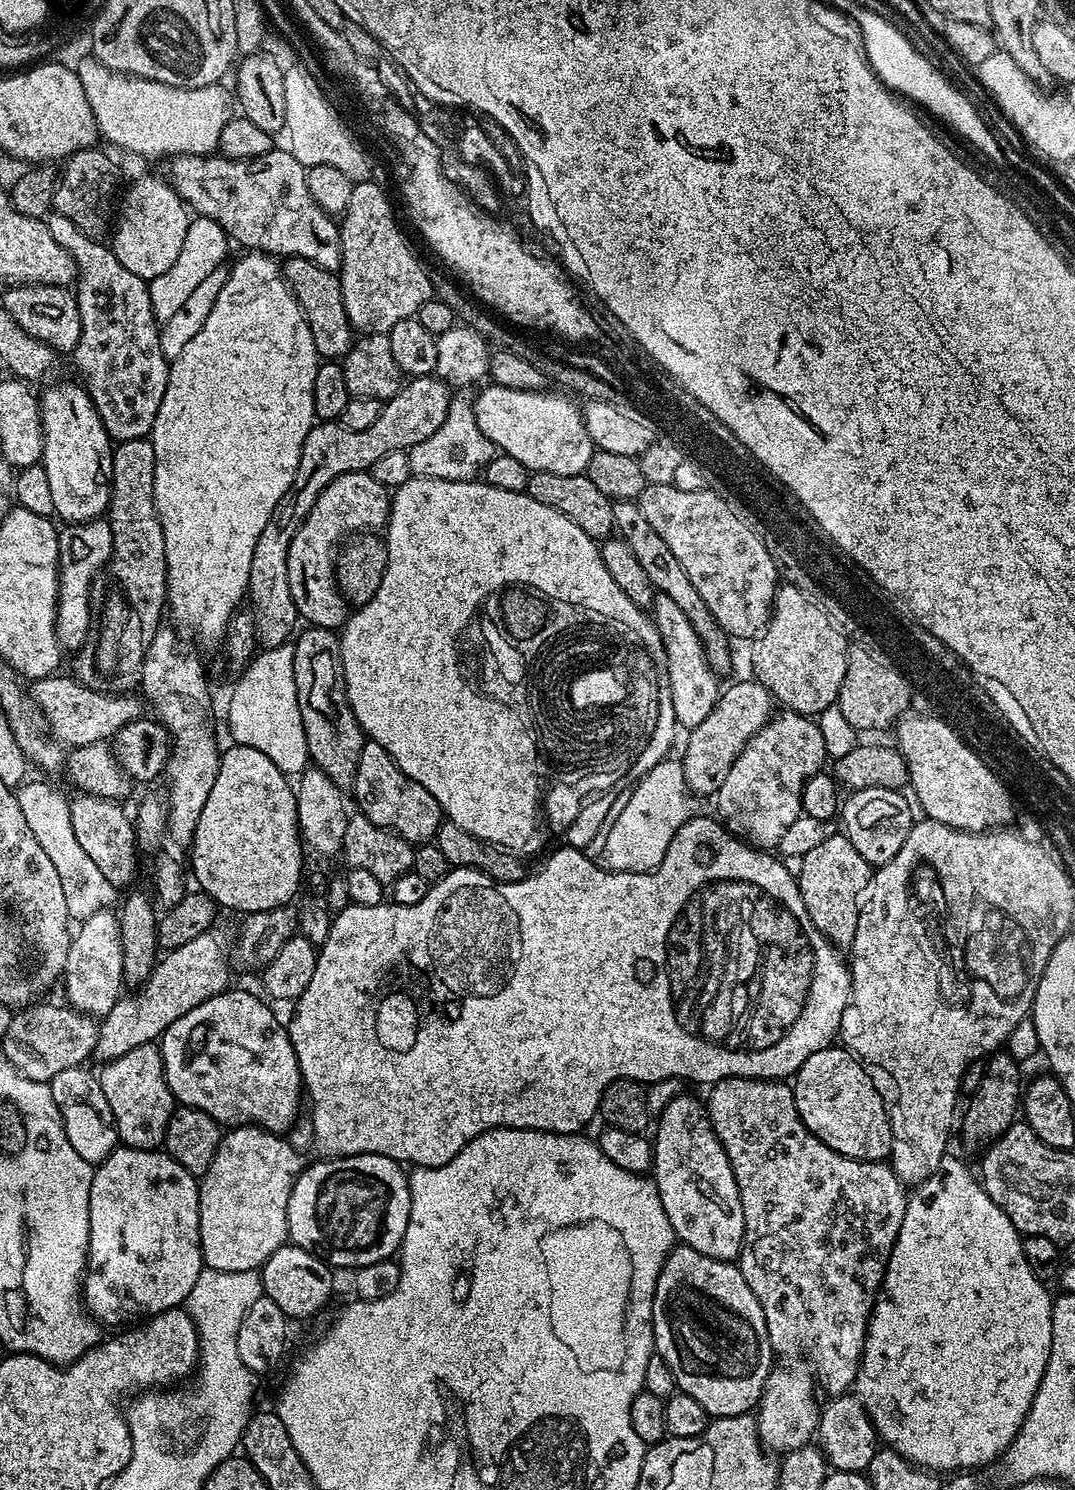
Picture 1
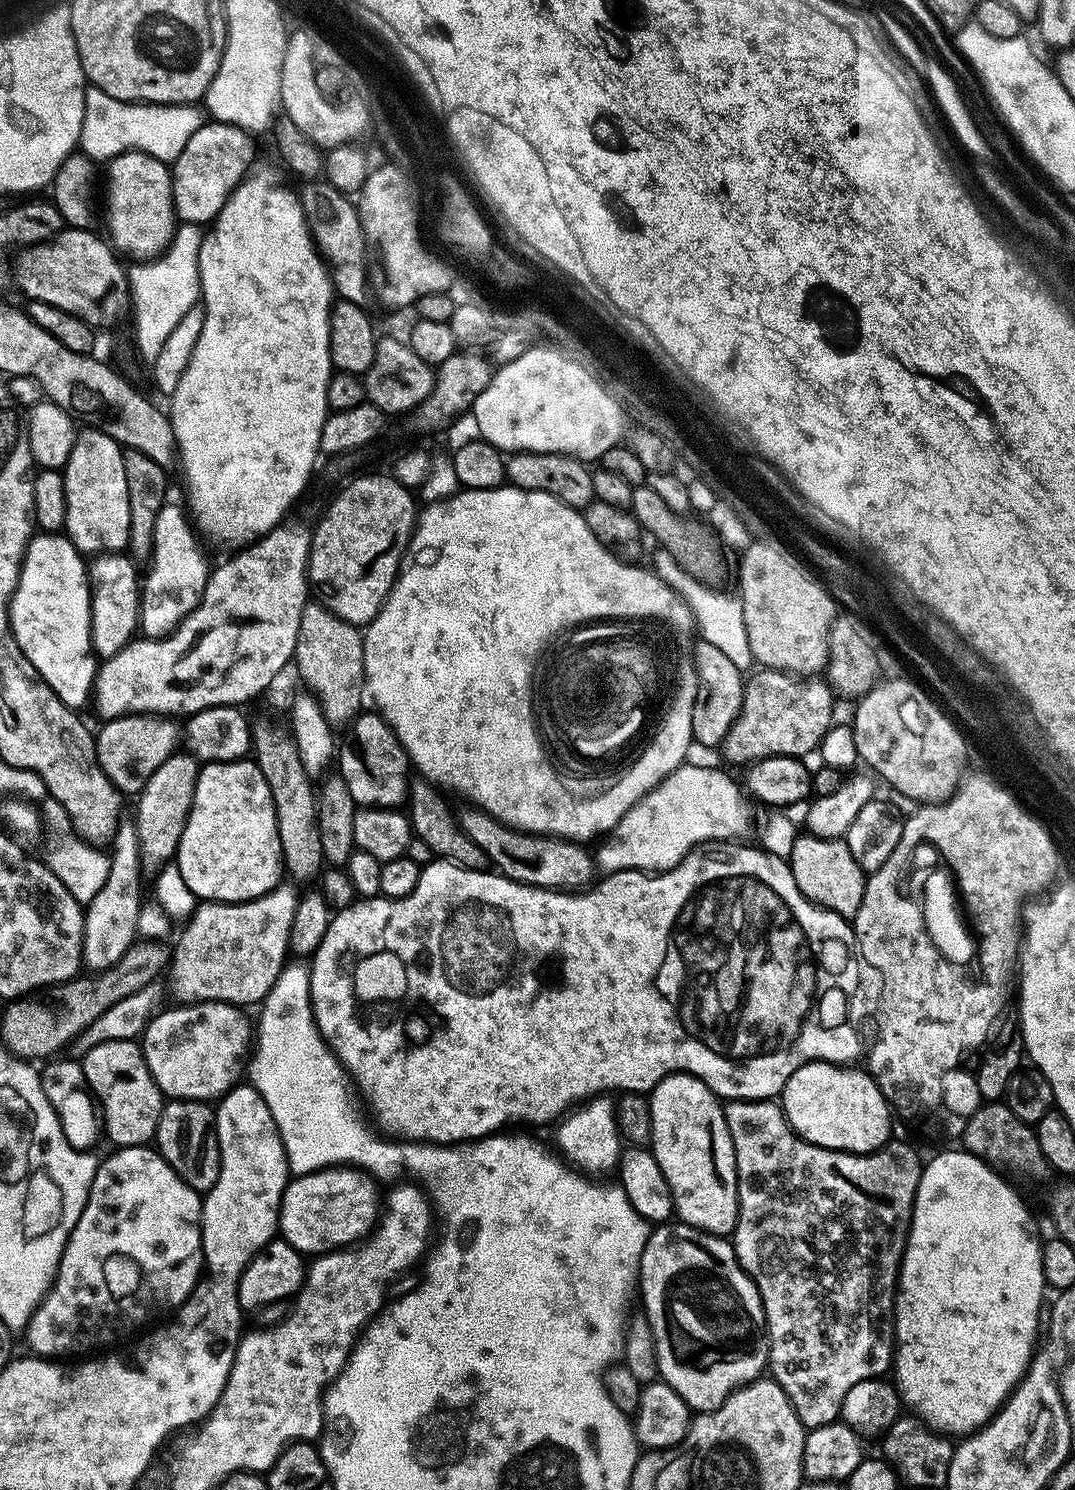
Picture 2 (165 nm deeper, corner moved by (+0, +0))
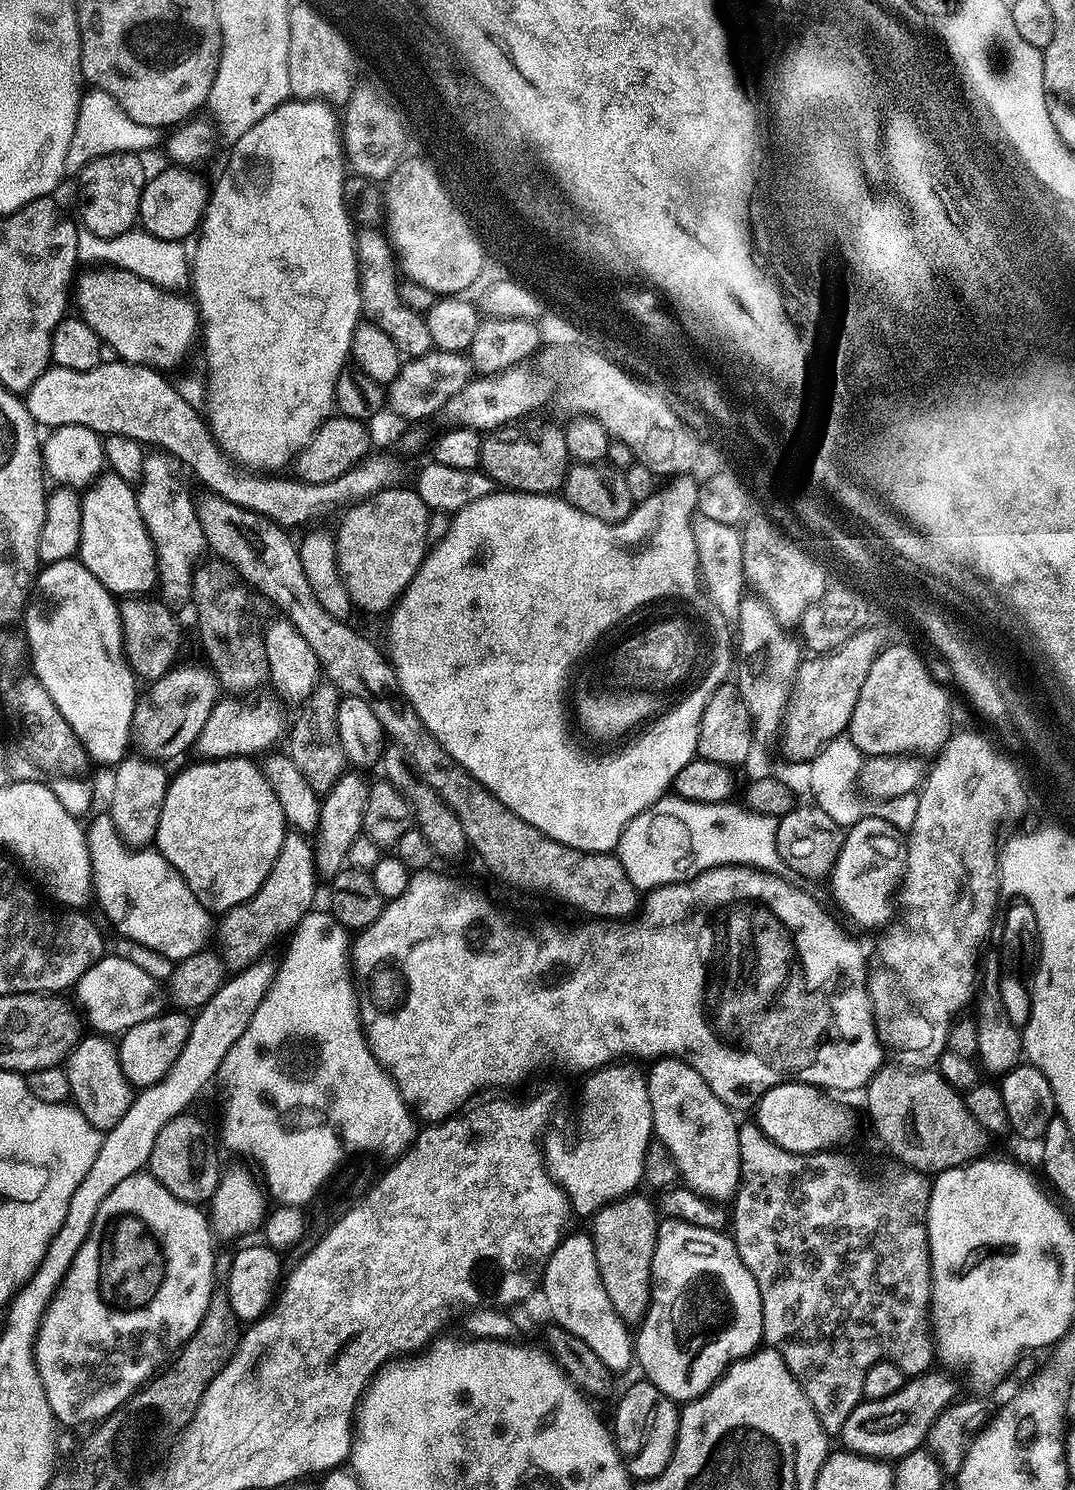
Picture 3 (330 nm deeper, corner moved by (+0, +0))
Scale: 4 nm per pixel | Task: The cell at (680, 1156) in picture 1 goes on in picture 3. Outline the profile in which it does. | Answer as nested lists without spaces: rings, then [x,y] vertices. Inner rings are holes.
[[[661,1058],[649,1068],[646,1077],[653,1110],[652,1131],[655,1139],[670,1150],[679,1179],[708,1200],[731,1201],[740,1185],[738,1120],[732,1117],[733,1109],[724,1105],[706,1086],[702,1074],[685,1060]]]

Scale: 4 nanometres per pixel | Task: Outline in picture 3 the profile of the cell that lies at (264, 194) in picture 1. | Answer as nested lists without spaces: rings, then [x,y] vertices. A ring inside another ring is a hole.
[[[364,226],[355,233],[356,262],[360,272],[360,310],[367,323],[378,326],[378,330],[386,330],[386,334],[398,346],[401,357],[411,358],[433,351],[430,332],[426,330],[426,322],[421,313],[410,310],[400,297],[398,277],[398,261],[383,231],[375,232],[372,226]]]

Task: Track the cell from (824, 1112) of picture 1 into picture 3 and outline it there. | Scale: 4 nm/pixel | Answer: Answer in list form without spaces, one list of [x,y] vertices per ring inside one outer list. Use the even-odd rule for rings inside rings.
[[[789,1082],[779,1084],[770,1090],[756,1103],[754,1109],[755,1123],[766,1133],[775,1144],[782,1146],[782,1150],[791,1152],[823,1152],[835,1149],[852,1132],[852,1112],[844,1104],[839,1104],[825,1089],[816,1088],[813,1084],[798,1084]]]

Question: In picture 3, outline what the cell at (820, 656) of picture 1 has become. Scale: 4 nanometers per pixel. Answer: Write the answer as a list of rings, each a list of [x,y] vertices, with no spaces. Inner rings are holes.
[[[754,520],[746,530],[740,530],[740,537],[745,585],[751,589],[757,600],[770,608],[778,623],[788,625],[800,616],[805,604],[820,596],[823,576],[819,568],[807,557],[801,556],[786,539],[780,539],[764,520]]]

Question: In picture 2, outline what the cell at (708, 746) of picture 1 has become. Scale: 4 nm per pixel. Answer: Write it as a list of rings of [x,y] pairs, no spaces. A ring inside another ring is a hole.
[[[775,670],[756,671],[747,677],[742,710],[724,739],[722,753],[725,758],[732,764],[747,766],[771,756],[808,758],[811,752],[813,755],[834,723],[830,688],[823,686],[818,676]]]

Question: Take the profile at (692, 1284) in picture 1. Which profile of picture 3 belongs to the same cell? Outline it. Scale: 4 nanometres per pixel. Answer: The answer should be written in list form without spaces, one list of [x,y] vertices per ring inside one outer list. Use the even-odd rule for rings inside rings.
[[[661,1219],[658,1238],[656,1239],[656,1249],[654,1250],[654,1262],[652,1263],[652,1301],[648,1307],[644,1323],[639,1325],[634,1336],[634,1360],[638,1366],[640,1363],[641,1370],[645,1372],[641,1373],[646,1377],[648,1383],[658,1386],[658,1390],[662,1390],[662,1394],[666,1394],[671,1400],[677,1402],[697,1400],[703,1392],[709,1392],[715,1386],[716,1381],[723,1376],[730,1365],[742,1358],[751,1356],[753,1352],[757,1351],[761,1347],[763,1338],[762,1298],[758,1290],[758,1282],[754,1282],[754,1274],[750,1274],[750,1270],[746,1270],[746,1266],[736,1249],[736,1242],[731,1235],[724,1232],[715,1232],[702,1226],[687,1224],[681,1220]]]

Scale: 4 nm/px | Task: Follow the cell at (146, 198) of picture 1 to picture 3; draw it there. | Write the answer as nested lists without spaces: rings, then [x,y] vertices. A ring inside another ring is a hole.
[[[115,152],[94,158],[78,174],[80,180],[79,223],[84,232],[93,232],[100,240],[109,240],[133,231],[140,218],[140,199],[146,183],[144,164],[134,152]]]

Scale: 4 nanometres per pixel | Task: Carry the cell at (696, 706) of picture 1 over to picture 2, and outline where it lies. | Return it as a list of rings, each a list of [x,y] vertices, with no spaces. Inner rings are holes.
[[[700,640],[695,645],[694,655],[700,685],[694,702],[692,738],[704,748],[719,749],[742,710],[746,676],[738,670],[738,666],[734,666],[734,662],[730,662],[730,658],[726,658],[726,654],[722,654],[722,650],[710,646],[710,642]]]

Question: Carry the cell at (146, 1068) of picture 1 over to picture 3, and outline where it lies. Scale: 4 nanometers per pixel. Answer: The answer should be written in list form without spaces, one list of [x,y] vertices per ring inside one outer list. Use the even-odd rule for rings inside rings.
[[[85,1035],[72,1048],[66,1061],[66,1071],[70,1078],[71,1103],[93,1126],[107,1130],[118,1126],[122,1114],[130,1110],[134,1086],[126,1078],[120,1065],[120,1049],[112,1044],[107,1035]]]

